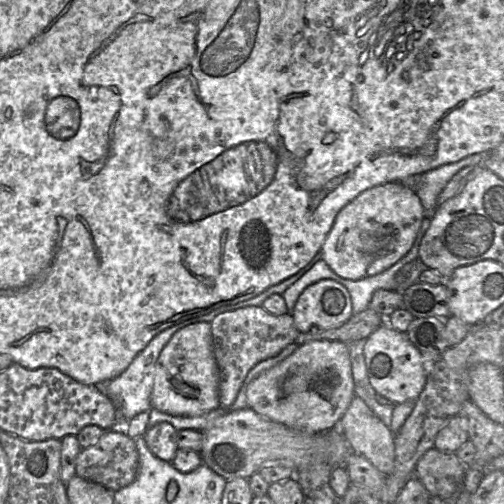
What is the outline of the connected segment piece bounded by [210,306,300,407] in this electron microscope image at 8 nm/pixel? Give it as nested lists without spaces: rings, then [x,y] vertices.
[[[248,306],[225,311],[211,322],[214,356],[219,367],[219,402],[230,407],[237,398],[245,378],[259,362],[278,355],[299,336],[290,313],[273,315],[262,306]]]

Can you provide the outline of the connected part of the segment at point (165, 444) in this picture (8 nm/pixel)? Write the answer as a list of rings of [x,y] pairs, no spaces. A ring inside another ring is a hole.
[[[168,422],[158,423],[143,435],[149,450],[158,458],[172,462],[178,451],[178,430]]]

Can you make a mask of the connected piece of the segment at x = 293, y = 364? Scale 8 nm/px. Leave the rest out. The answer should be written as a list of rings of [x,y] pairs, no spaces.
[[[314,340],[300,345],[290,356],[247,385],[247,405],[259,415],[308,433],[339,426],[356,396],[348,343]]]

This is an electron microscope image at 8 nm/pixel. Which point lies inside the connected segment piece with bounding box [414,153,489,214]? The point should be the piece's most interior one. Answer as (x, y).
(428, 187)

